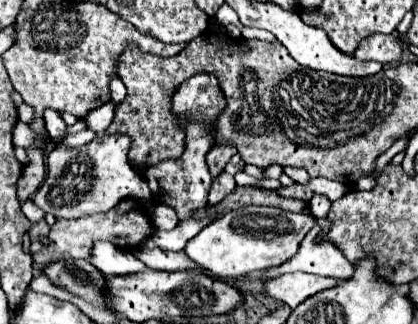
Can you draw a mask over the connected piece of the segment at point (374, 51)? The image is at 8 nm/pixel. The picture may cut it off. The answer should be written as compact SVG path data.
M373 33L365 37L359 47L355 49L355 57L361 61L379 61L379 63L391 63L399 61L401 57L401 41L397 35L383 35L383 33Z

